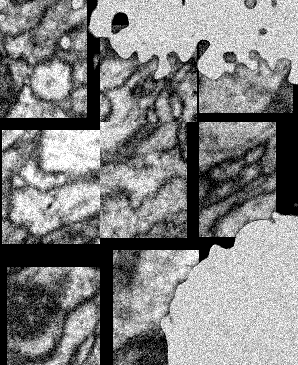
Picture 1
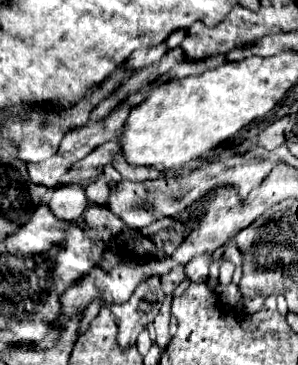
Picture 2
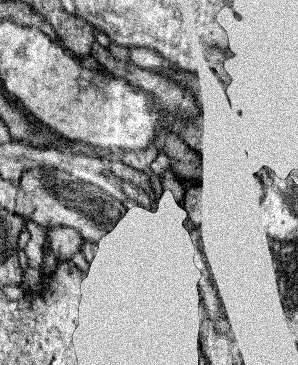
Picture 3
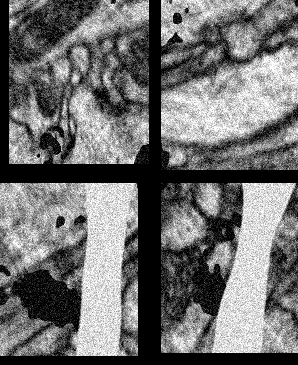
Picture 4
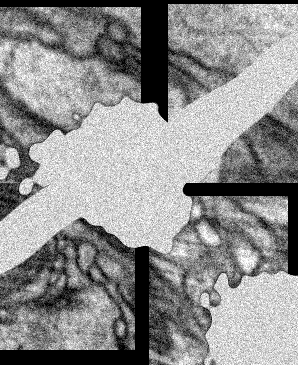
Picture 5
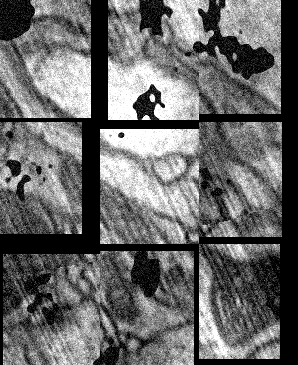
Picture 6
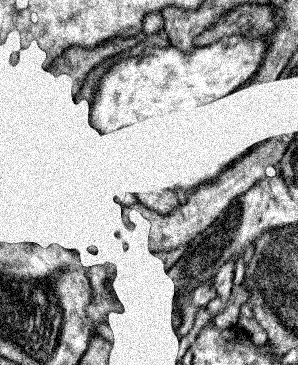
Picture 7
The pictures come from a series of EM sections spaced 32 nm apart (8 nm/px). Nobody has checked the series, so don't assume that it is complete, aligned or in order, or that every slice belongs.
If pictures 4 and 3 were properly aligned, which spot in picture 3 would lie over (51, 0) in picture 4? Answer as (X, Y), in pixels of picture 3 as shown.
(93, 180)

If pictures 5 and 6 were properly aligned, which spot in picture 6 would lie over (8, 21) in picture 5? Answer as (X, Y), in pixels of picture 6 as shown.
(41, 31)

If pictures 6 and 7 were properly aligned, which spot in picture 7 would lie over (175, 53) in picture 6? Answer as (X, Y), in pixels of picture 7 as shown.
(139, 41)

